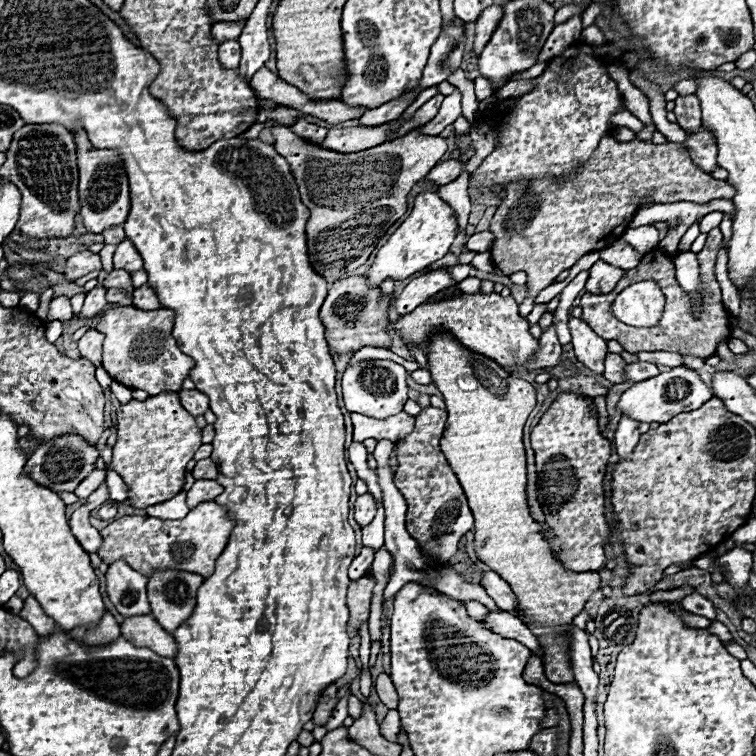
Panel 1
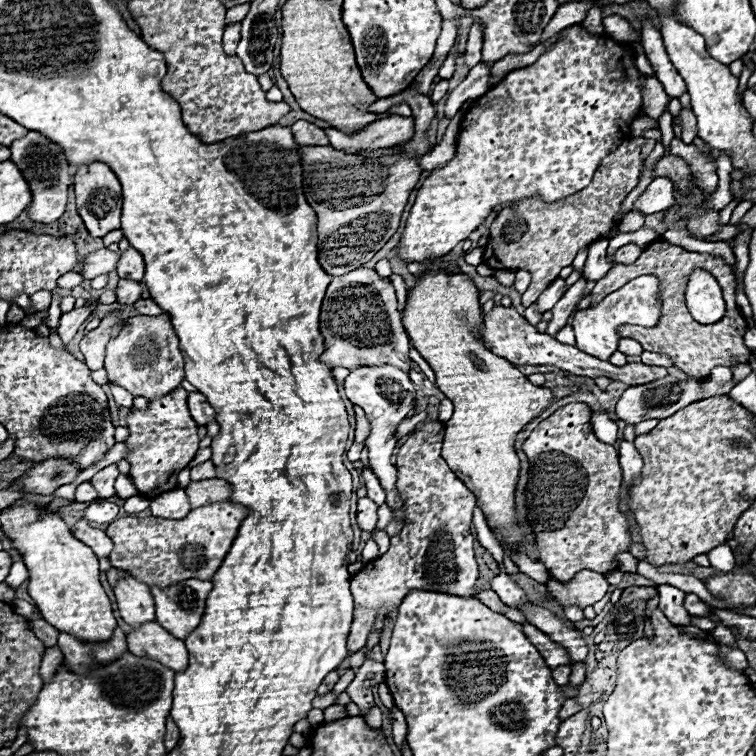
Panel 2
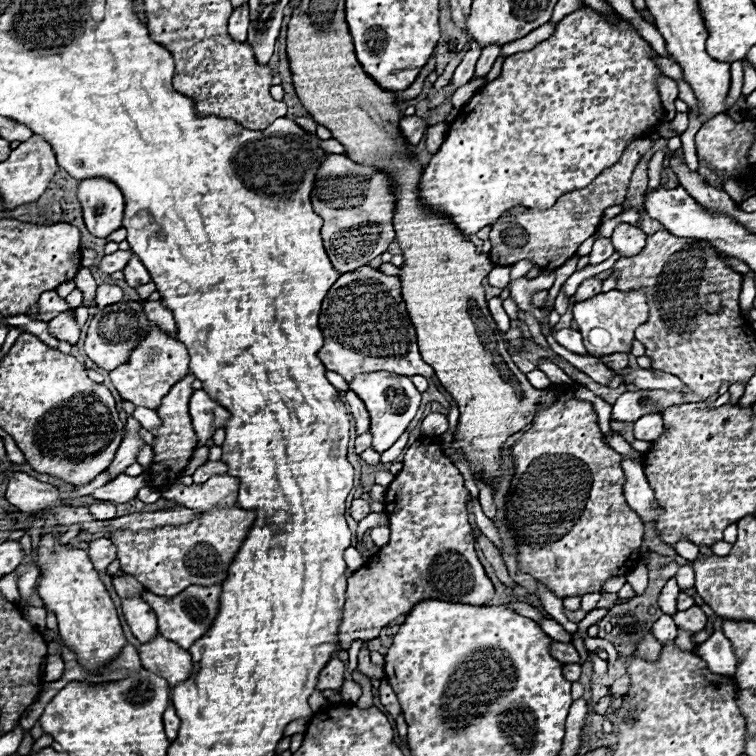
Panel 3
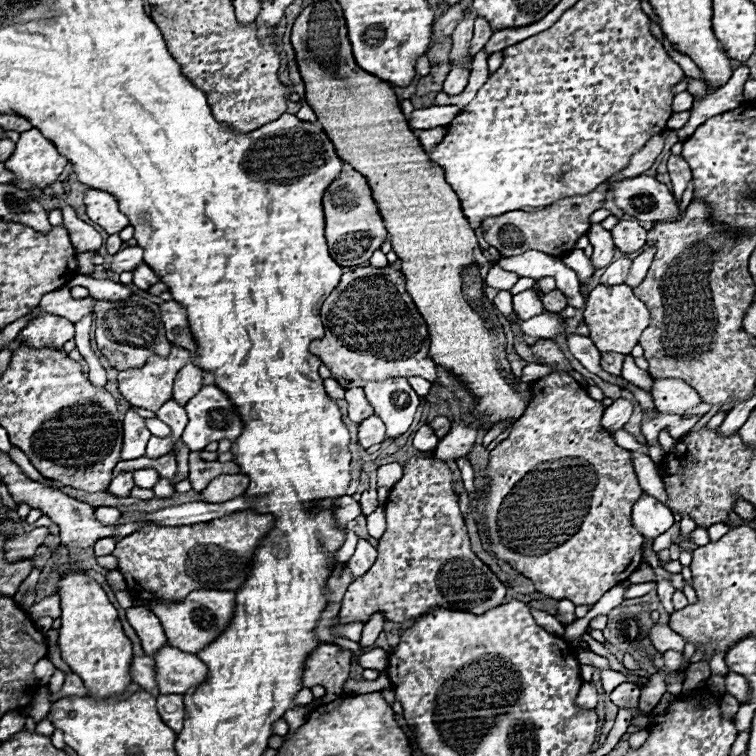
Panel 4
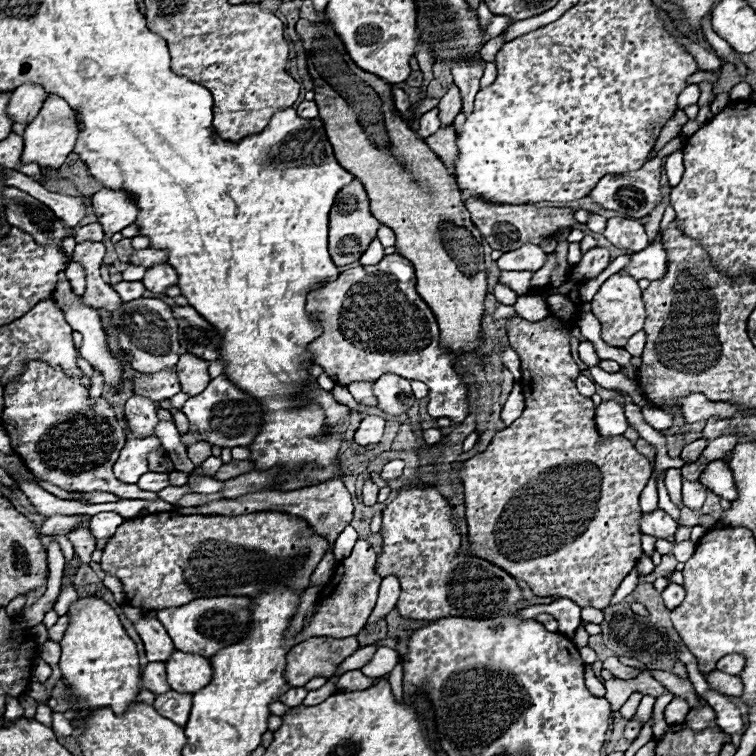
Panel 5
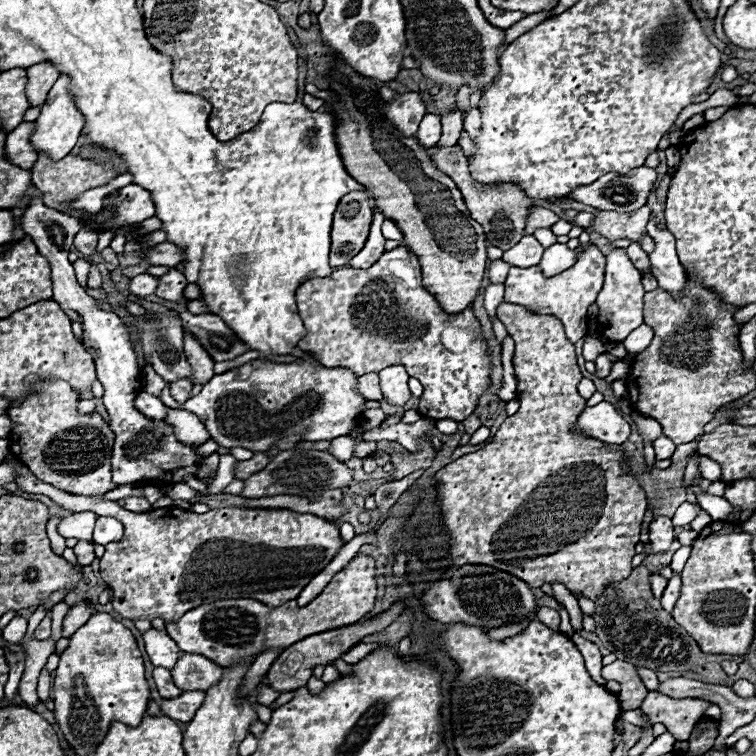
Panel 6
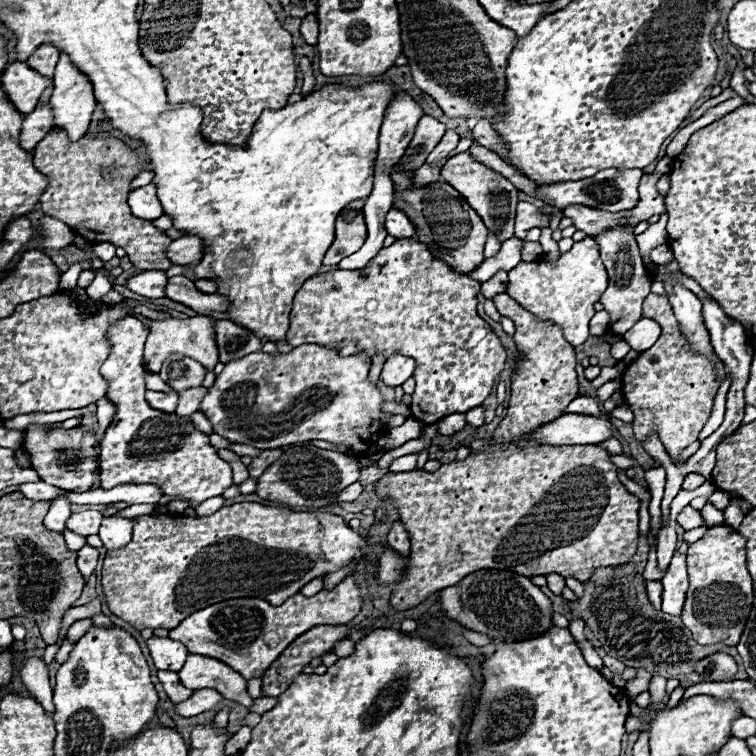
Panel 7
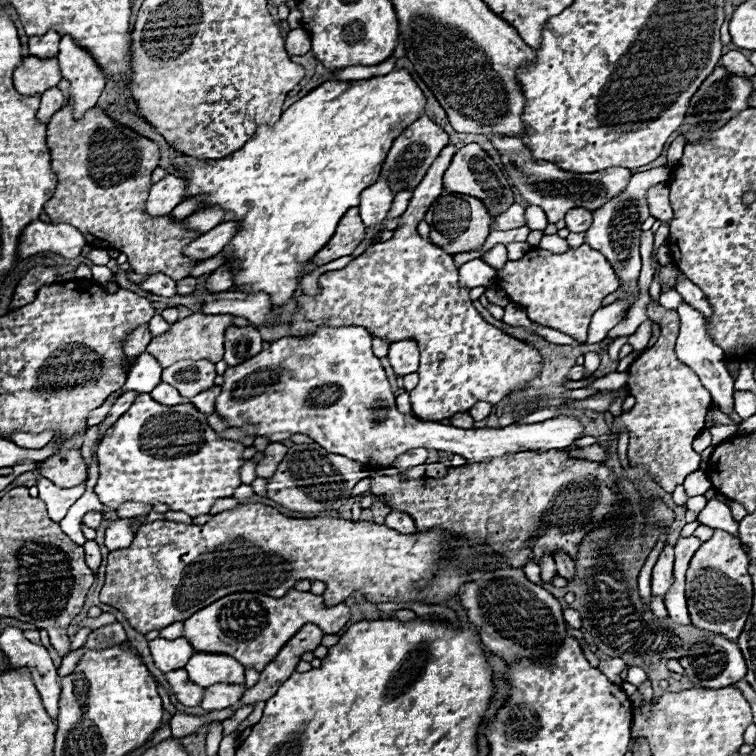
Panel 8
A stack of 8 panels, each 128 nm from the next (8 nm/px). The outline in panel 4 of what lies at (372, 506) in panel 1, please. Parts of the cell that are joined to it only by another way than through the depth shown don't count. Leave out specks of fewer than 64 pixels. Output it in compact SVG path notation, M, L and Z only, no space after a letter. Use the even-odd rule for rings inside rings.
M342 496L342 498L338 500L338 508L336 508L334 516L336 516L336 520L338 520L338 524L340 524L342 528L344 528L350 520L358 518L360 514L362 514L360 502L356 502L352 496Z

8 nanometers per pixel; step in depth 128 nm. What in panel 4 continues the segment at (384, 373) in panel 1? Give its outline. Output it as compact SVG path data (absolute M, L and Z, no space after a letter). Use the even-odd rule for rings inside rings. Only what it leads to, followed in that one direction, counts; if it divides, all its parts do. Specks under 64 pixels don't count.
M388 378L380 382L366 382L364 394L374 408L374 414L386 424L386 440L402 436L416 414L420 396L412 390L406 378Z

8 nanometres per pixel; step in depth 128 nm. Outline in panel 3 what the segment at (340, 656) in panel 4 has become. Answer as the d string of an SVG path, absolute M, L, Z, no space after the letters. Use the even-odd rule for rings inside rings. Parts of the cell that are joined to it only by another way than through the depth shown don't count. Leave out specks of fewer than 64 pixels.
M334 658L328 666L322 668L316 688L318 690L338 690L344 682L344 670L346 670L346 666L338 658Z

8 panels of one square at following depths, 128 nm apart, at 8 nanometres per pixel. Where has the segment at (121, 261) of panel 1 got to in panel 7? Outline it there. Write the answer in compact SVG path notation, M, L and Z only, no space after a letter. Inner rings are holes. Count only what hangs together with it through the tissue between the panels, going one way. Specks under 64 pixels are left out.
M172 276L168 278L168 284L166 284L166 298L174 300L174 302L180 302L200 314L204 312L210 312L210 310L218 310L218 312L224 312L228 308L228 300L224 296L218 296L218 294L202 294L194 288L194 282L188 280L186 276Z

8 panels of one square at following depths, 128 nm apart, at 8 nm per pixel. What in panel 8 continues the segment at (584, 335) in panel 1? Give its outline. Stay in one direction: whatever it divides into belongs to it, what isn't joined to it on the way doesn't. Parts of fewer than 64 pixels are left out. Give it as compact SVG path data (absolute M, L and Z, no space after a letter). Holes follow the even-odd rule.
M658 166L658 168L646 170L646 172L638 172L630 178L628 188L616 200L608 200L608 204L604 204L604 208L594 212L594 222L592 222L590 230L586 232L586 242L606 256L606 260L612 264L616 276L620 278L620 286L624 290L620 292L618 300L634 296L634 300L630 302L630 304L634 304L640 296L640 286L638 286L638 276L640 276L638 246L640 246L640 234L642 234L640 224L650 216L646 192L652 184L660 184L662 180L668 180L668 176L670 176L668 166Z

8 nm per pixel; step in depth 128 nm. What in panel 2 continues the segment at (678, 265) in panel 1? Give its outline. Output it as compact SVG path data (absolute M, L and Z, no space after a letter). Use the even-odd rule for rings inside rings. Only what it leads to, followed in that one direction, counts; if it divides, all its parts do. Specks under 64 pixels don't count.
M692 270L686 288L686 306L696 322L720 320L724 314L724 300L720 286L706 270Z

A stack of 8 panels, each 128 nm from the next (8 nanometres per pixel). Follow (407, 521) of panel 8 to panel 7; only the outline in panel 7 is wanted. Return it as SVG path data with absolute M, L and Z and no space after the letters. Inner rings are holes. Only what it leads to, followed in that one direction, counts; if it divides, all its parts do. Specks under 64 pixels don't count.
M394 522L392 530L388 534L388 544L390 544L390 548L398 556L408 556L408 552L410 552L410 540L408 540L408 534L406 534L402 522Z

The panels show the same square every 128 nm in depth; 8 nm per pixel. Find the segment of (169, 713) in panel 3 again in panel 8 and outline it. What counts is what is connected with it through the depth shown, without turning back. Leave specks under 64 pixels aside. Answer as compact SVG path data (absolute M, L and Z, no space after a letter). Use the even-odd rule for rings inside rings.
M212 684L212 688L204 690L200 708L204 710L224 710L240 700L244 686L236 684Z

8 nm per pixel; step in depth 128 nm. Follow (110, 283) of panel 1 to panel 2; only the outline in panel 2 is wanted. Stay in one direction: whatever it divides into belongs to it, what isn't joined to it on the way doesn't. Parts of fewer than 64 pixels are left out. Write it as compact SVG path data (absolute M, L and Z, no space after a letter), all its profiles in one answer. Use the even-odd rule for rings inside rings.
M128 278L118 280L116 288L116 302L118 304L134 304L140 298L140 284Z

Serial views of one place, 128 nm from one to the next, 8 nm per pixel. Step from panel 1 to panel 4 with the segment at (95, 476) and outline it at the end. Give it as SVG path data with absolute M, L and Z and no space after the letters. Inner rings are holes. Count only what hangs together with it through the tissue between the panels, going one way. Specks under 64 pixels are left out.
M122 472L122 474L118 474L112 482L110 482L110 486L108 486L108 494L112 494L112 496L116 496L116 498L128 498L130 496L130 490L134 488L135 483L133 480L133 475L130 472Z

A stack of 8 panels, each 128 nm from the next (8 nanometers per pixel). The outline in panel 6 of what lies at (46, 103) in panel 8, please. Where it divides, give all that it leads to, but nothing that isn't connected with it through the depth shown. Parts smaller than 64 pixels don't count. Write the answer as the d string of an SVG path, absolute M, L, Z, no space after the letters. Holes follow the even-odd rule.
M22 122L16 130L12 130L6 136L6 146L4 146L4 156L10 164L16 164L18 168L30 170L38 158L34 148L30 146L30 134L34 130L32 122Z

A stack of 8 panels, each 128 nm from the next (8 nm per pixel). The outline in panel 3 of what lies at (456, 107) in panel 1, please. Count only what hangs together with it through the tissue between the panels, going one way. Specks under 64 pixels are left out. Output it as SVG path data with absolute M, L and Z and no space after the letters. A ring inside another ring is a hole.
M484 46L482 56L480 56L478 64L476 64L474 78L484 78L490 72L490 68L492 68L492 64L494 64L494 60L498 56L500 56L500 46Z

